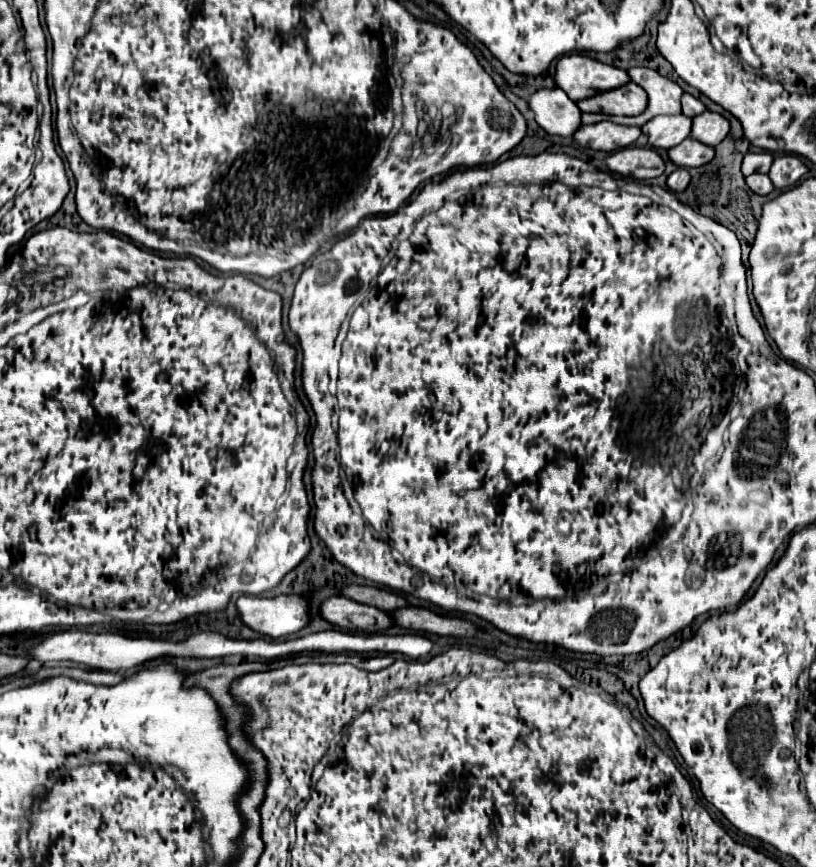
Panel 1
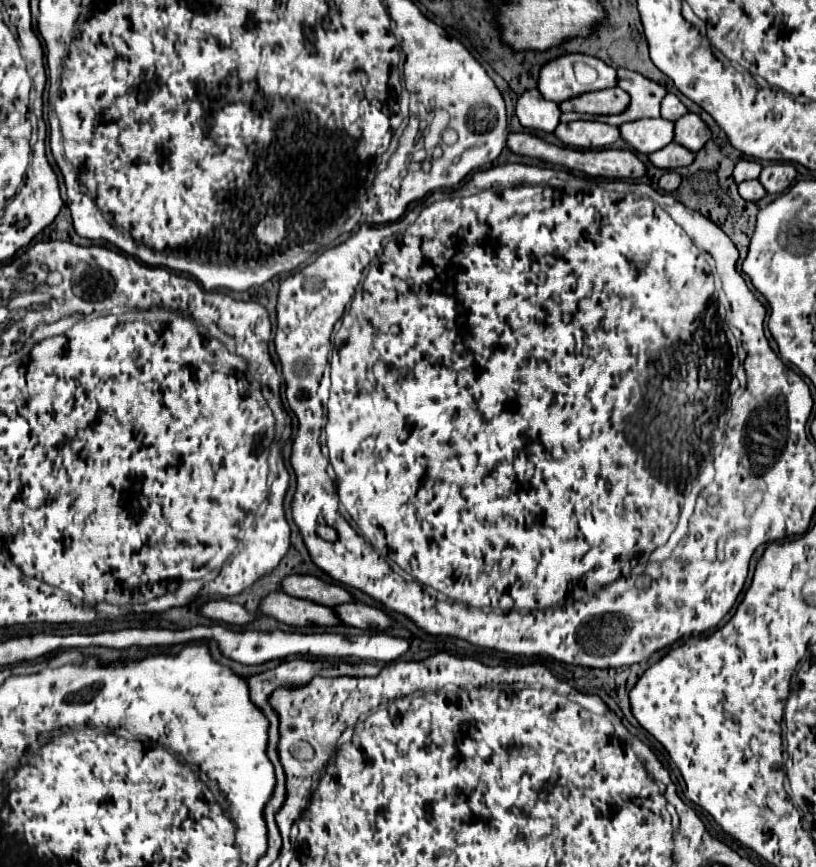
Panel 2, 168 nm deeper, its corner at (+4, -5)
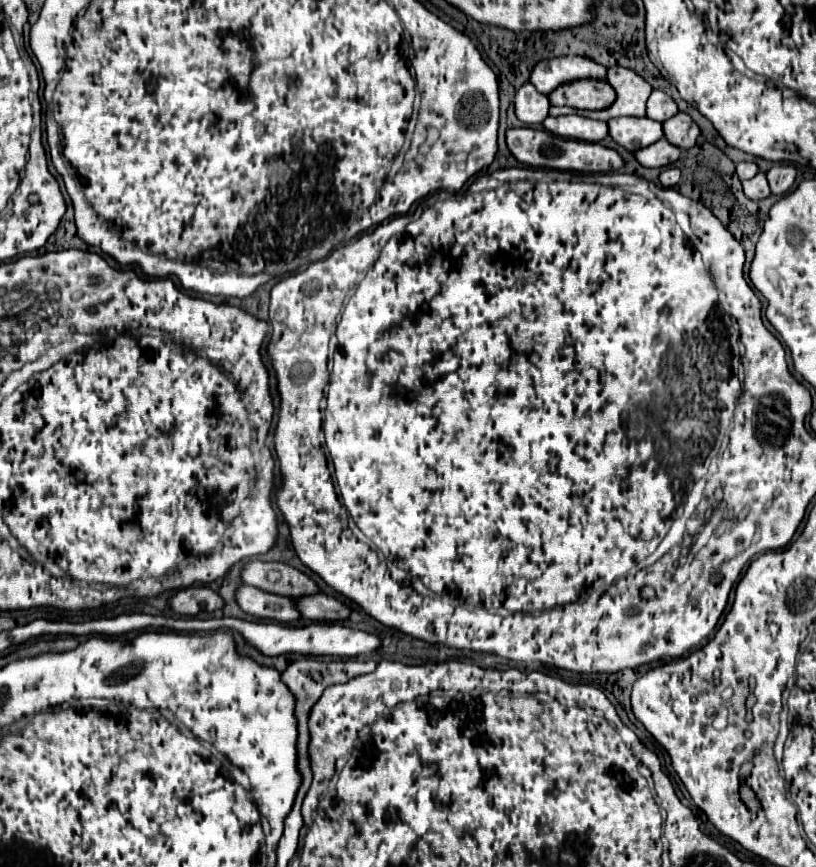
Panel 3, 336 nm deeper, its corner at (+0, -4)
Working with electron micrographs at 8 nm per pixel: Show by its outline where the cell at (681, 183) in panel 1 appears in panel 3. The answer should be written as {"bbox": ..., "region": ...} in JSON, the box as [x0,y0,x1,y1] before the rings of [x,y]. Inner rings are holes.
{"bbox":[659,168,679,188],"region":[[[665,168],[661,174],[659,174],[659,182],[665,186],[665,188],[671,188],[679,182],[679,168]]]}

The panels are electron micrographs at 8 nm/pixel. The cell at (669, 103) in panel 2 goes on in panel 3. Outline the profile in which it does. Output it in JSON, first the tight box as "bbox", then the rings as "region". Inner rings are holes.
{"bbox":[647,90,677,122],"region":[[[653,90],[649,100],[647,100],[647,118],[665,122],[667,118],[677,114],[677,104],[661,90]]]}

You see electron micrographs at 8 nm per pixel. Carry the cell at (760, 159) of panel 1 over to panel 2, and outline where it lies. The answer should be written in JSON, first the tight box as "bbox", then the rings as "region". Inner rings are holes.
{"bbox":[735,159,761,183],"region":[[[741,159],[735,165],[735,181],[743,183],[747,179],[757,179],[761,173],[761,163],[755,159]]]}

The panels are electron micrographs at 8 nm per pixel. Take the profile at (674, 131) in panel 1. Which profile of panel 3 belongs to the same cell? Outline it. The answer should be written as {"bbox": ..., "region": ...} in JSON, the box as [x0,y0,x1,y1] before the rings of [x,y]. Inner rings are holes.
{"bbox":[609,118,663,152],"region":[[[611,118],[609,136],[629,152],[645,148],[663,138],[661,122],[649,118]]]}

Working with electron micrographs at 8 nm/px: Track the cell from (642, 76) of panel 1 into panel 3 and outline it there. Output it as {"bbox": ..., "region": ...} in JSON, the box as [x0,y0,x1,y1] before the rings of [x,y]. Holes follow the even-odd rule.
{"bbox":[549,66,653,122],"region":[[[611,66],[607,68],[607,82],[617,92],[617,100],[609,108],[589,112],[589,110],[577,110],[577,108],[551,106],[549,114],[551,116],[577,114],[577,116],[587,116],[593,120],[603,120],[603,122],[617,118],[617,116],[645,116],[645,104],[653,88],[643,78],[639,78],[639,74],[621,66]]]}

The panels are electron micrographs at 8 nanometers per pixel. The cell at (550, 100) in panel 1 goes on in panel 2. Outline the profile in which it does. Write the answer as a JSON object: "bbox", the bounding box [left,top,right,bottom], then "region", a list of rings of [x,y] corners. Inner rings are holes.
{"bbox":[517,89,561,133],"region":[[[529,89],[517,101],[517,117],[527,129],[553,133],[561,123],[561,107],[545,99],[537,89]]]}

